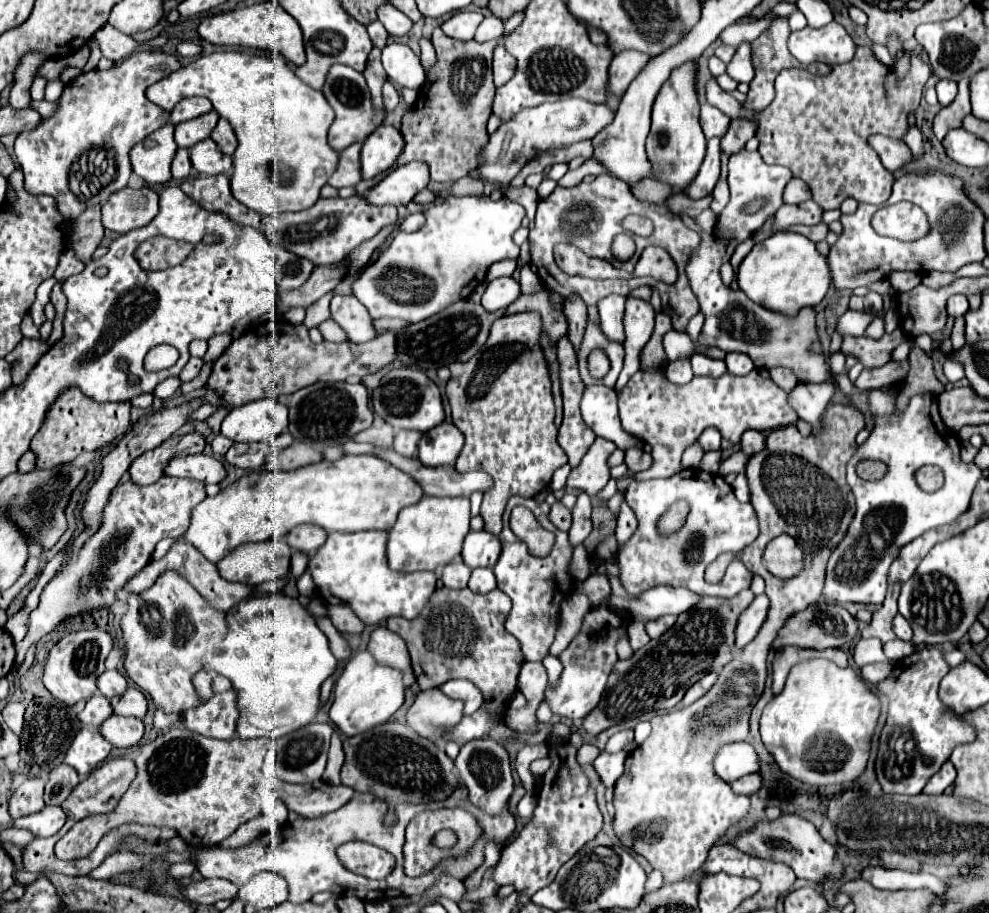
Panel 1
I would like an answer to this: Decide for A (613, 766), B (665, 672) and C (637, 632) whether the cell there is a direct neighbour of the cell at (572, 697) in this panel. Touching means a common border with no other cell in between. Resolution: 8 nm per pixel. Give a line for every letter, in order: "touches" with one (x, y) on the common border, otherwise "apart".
A: apart
B: touches (604, 689)
C: touches (628, 627)

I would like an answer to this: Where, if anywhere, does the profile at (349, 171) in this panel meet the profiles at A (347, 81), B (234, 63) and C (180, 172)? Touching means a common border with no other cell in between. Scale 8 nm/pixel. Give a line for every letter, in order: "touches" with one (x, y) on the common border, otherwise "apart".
A: touches (350, 145)
B: touches (336, 167)
C: apart

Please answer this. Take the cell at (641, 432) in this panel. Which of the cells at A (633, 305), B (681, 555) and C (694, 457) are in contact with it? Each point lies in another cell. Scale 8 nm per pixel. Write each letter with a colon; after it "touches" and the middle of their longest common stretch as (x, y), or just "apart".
A: touches (629, 378)
B: touches (657, 477)
C: touches (683, 452)

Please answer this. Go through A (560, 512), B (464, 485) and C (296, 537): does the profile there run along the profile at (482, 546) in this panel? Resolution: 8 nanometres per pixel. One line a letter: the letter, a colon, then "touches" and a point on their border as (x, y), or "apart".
A: apart
B: apart
C: apart

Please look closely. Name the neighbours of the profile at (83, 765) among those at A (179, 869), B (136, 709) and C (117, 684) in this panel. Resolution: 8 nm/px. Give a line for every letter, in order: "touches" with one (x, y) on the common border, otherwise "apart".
A: apart
B: apart
C: apart

